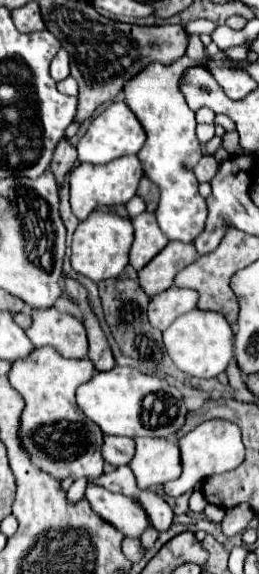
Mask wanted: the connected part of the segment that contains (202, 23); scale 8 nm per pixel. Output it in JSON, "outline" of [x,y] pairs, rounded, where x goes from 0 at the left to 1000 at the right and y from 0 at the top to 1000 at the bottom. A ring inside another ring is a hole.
{"outline":[[[761,33],[761,37],[714,40],[707,47],[722,51],[722,57],[761,57],[761,61],[776,61],[776,57],[815,57],[838,44],[830,44],[822,37],[799,37],[799,33]]]}

